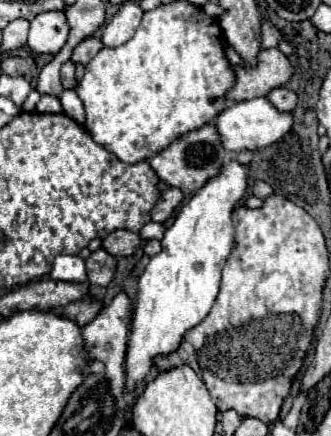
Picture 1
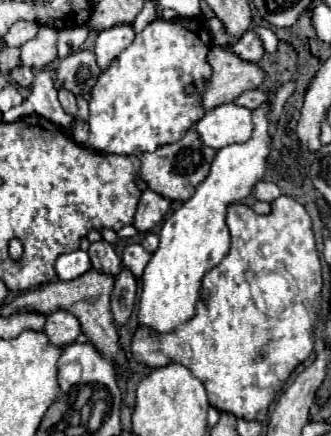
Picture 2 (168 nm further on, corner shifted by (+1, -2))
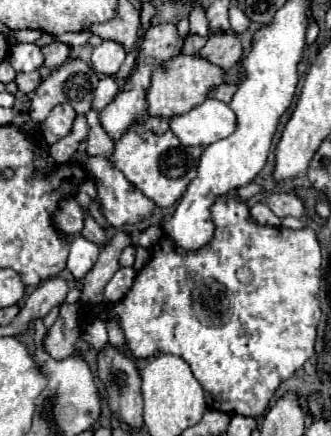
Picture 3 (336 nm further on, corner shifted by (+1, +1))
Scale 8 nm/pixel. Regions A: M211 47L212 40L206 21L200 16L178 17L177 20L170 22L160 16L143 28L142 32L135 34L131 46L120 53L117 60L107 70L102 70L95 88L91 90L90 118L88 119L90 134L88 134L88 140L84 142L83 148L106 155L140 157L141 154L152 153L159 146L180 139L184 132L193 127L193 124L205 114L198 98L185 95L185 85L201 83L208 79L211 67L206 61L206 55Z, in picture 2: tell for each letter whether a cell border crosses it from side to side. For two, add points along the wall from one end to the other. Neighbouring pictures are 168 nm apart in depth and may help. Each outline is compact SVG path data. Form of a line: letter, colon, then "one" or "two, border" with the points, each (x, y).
A: one

